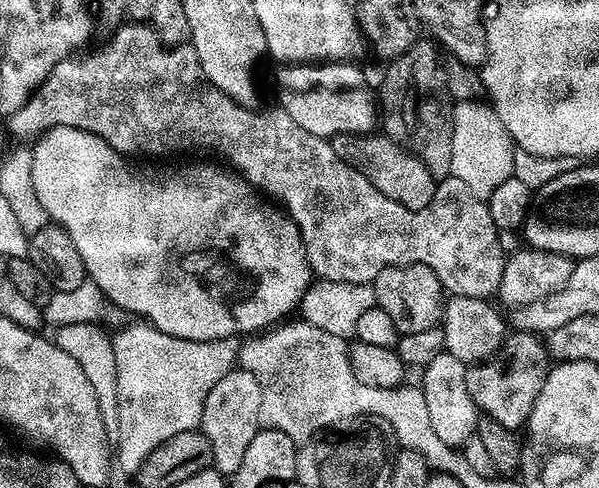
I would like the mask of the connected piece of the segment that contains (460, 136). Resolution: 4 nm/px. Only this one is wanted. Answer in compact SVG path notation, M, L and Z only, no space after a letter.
M455 101L453 105L453 143L451 154L451 176L461 179L465 187L475 197L486 199L512 177L514 171L514 153L517 146L512 141L509 131L505 131L505 123L495 114L490 104L483 101Z

